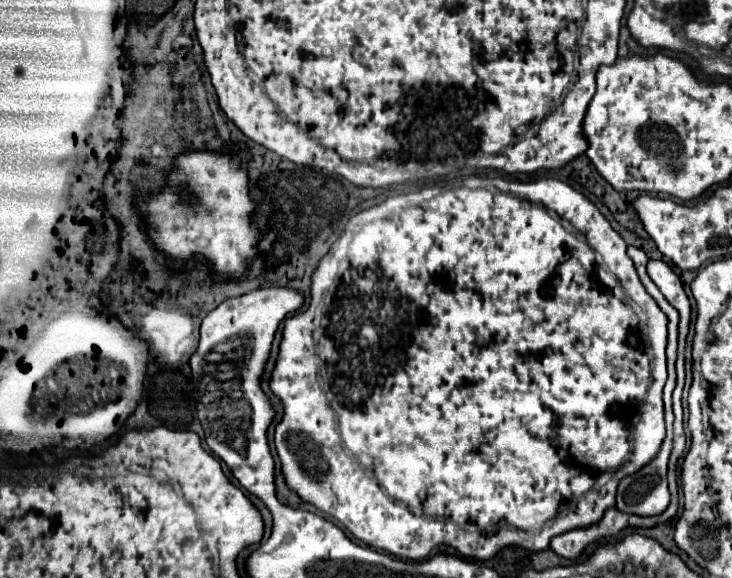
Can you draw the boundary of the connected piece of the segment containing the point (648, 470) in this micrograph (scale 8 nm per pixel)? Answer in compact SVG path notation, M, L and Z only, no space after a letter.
M666 414L666 438L664 438L660 452L650 460L650 464L640 468L636 474L620 480L618 492L616 492L616 508L618 510L628 512L628 514L638 514L638 516L654 516L654 514L662 514L666 510L666 506L670 502L666 468L668 468L668 456L672 450L672 420L674 420L674 416Z

